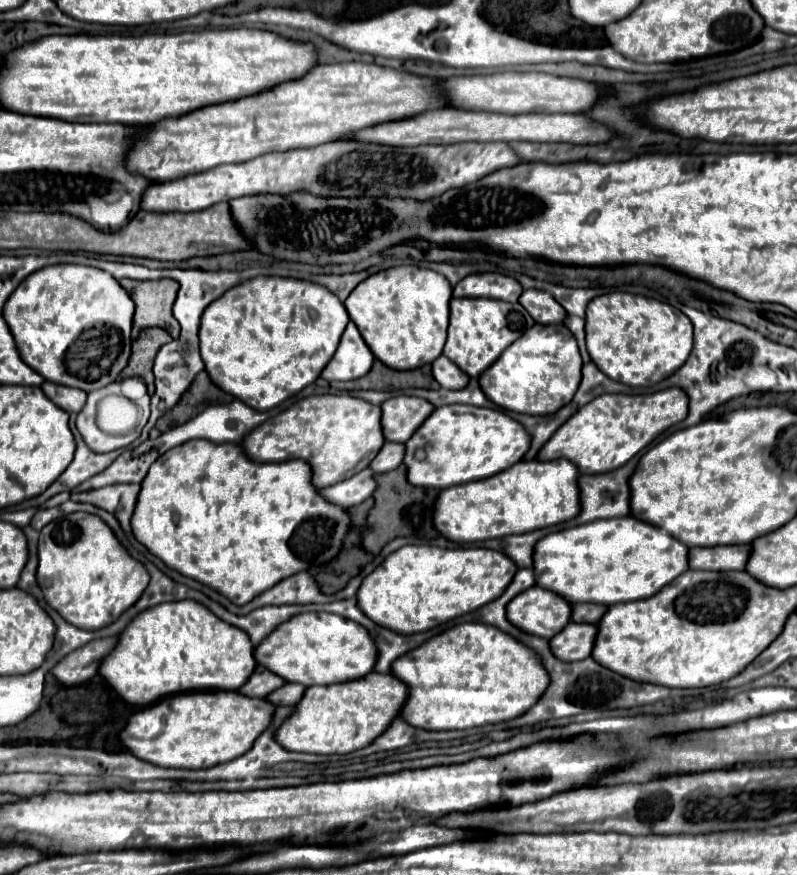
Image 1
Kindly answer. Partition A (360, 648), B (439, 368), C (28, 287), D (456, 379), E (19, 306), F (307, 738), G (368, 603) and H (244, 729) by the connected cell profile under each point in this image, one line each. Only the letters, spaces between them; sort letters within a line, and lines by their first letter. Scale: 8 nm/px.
A
B D
C E
F
G
H

